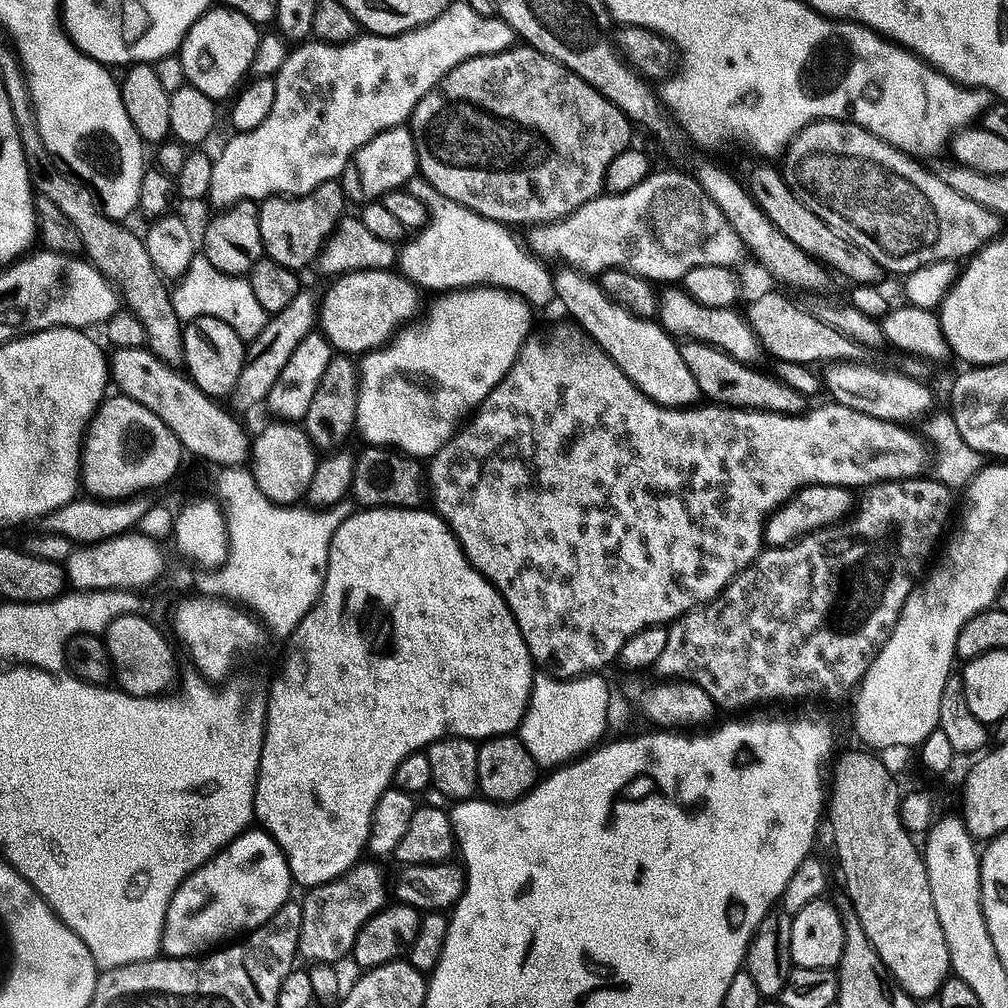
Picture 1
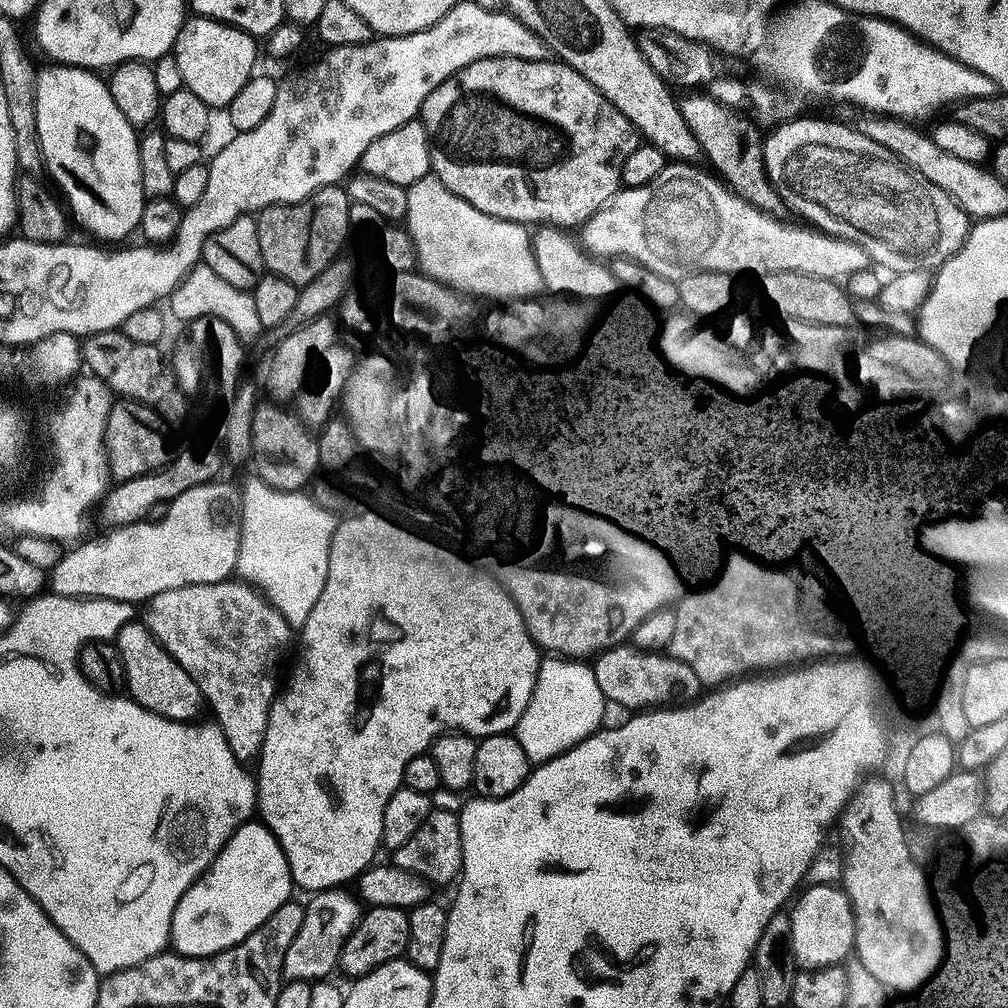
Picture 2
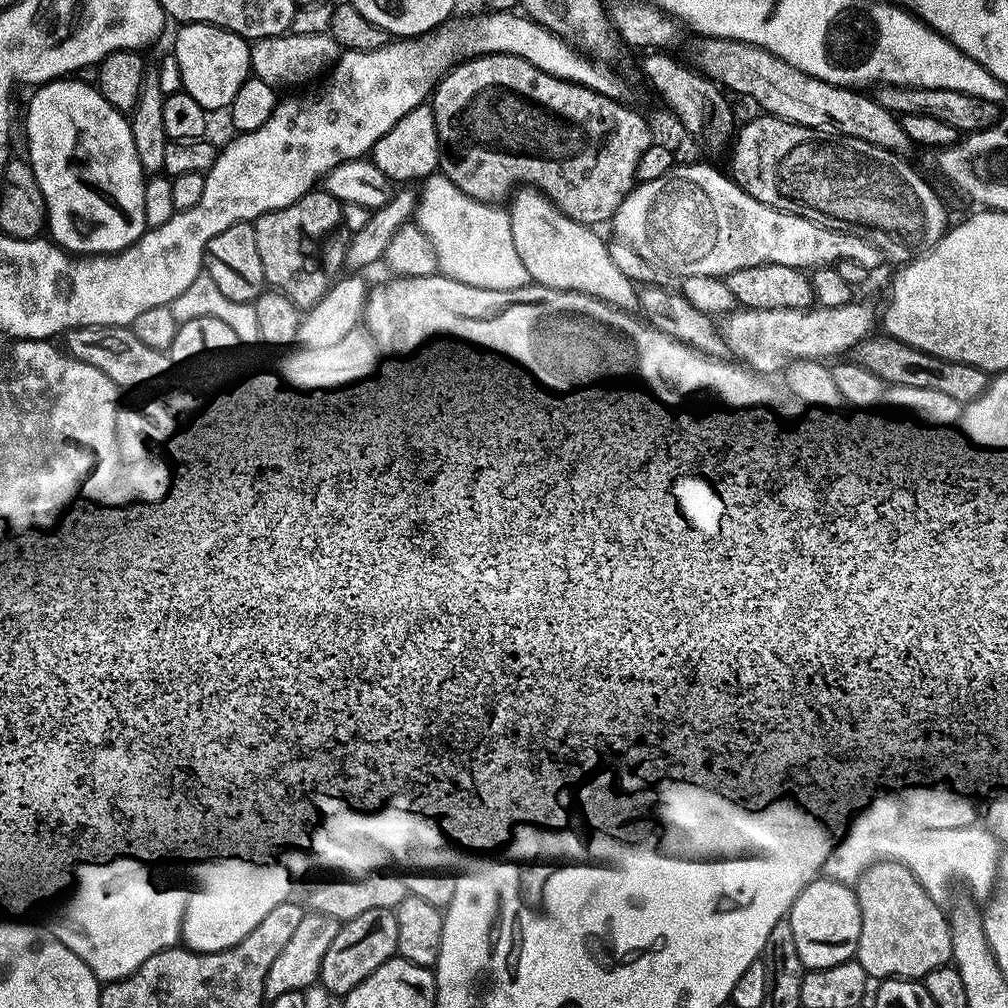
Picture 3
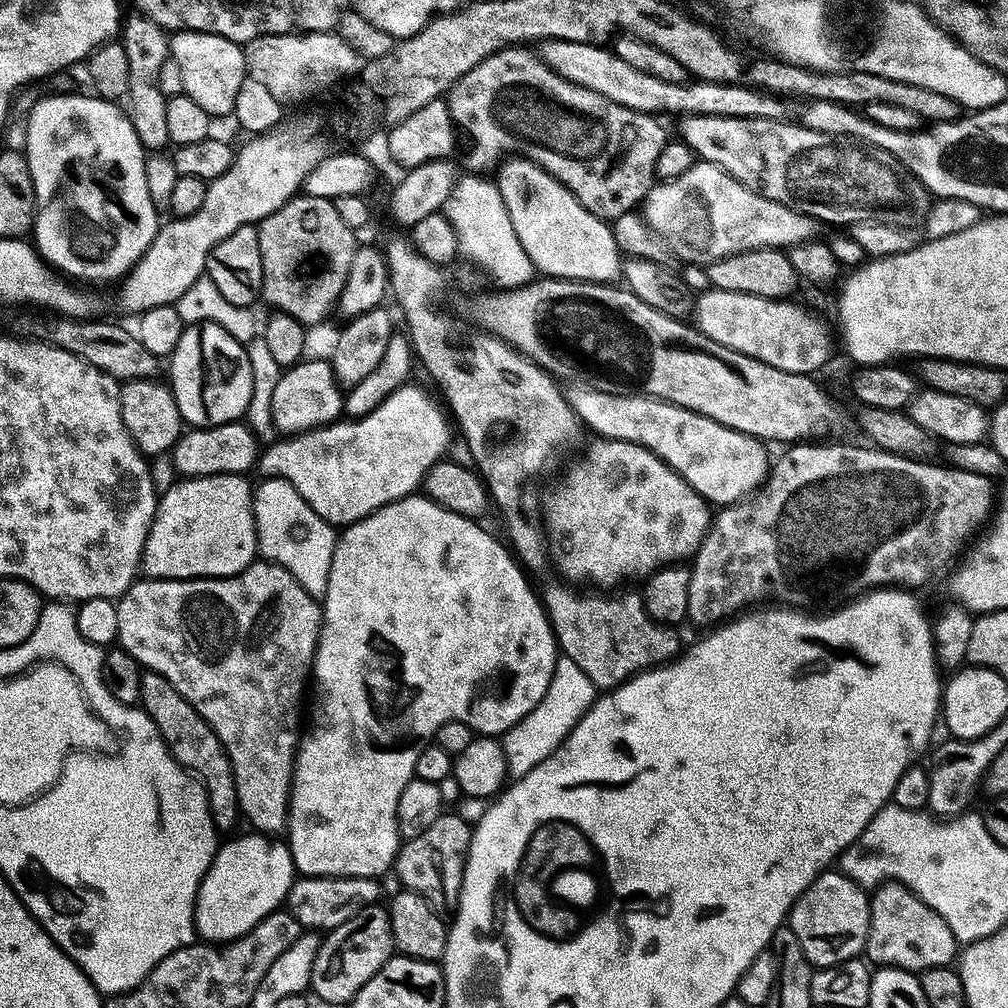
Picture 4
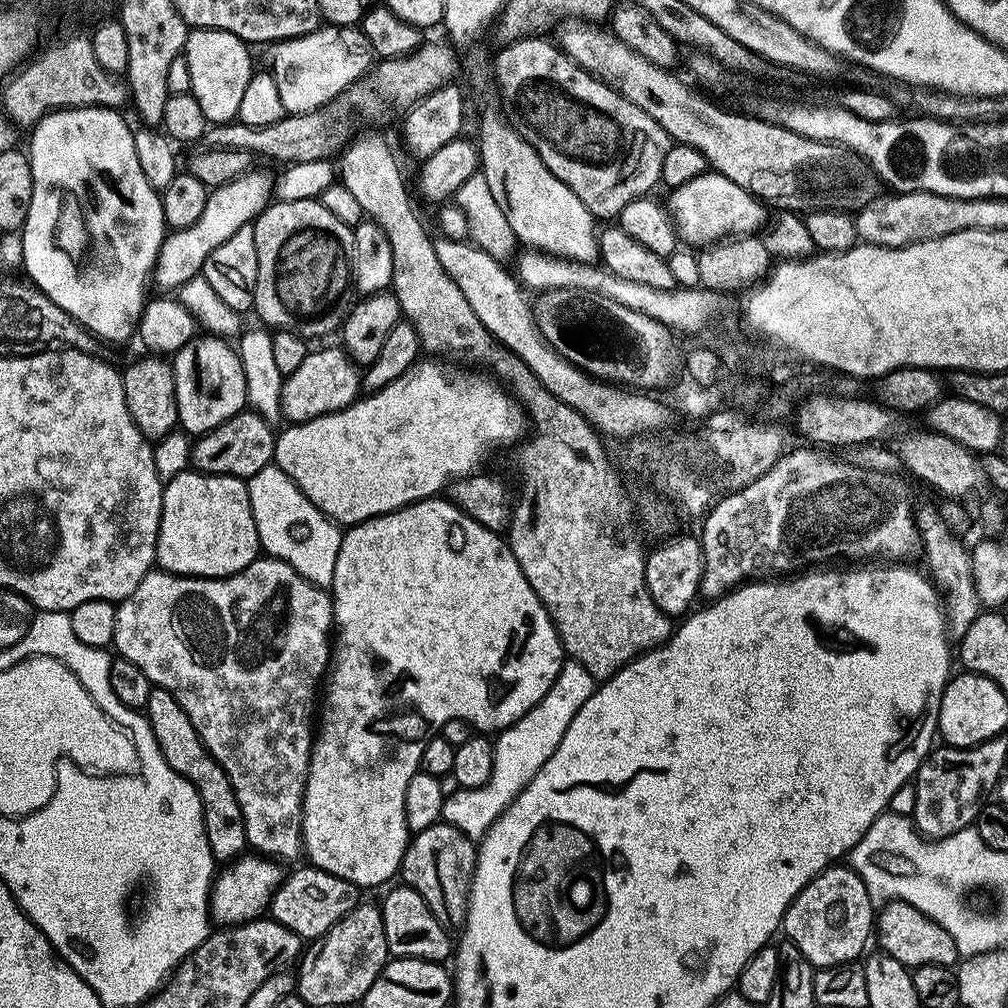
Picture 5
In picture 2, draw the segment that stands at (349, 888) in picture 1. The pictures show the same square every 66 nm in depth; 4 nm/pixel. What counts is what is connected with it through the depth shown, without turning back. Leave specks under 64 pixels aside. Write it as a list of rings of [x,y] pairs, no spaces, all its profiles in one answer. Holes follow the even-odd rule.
[[[334,888],[330,892],[317,892],[307,901],[304,909],[302,930],[298,930],[298,938],[294,938],[294,946],[286,954],[284,963],[284,980],[295,982],[324,982],[332,971],[340,968],[340,955],[354,930],[360,925],[362,904],[355,895],[353,897],[344,888]]]

